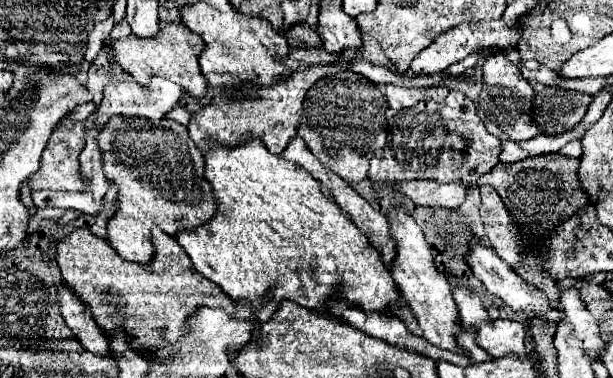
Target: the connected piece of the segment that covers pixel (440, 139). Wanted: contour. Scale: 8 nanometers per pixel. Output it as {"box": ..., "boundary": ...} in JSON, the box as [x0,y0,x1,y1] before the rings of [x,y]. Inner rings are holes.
{"box":[371,90,501,194],"boundary":[[[451,90],[445,102],[423,100],[417,106],[399,110],[387,122],[387,146],[377,150],[371,158],[371,182],[407,182],[407,180],[435,180],[435,182],[465,182],[467,194],[477,186],[479,176],[499,164],[501,140],[487,132],[477,116],[473,100],[461,90]]]}

